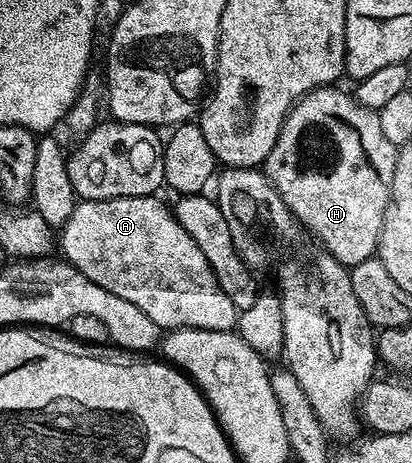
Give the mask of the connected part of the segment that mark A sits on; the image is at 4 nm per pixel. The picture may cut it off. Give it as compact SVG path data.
M124 197L105 201L83 201L74 207L74 215L62 227L64 234L59 234L58 245L64 253L63 260L72 265L86 279L98 283L110 295L118 295L118 299L126 299L126 303L134 303L138 311L142 311L160 325L161 330L205 329L206 331L232 331L238 325L238 310L230 303L226 291L218 287L218 279L214 279L214 271L210 271L210 263L206 263L206 255L198 248L198 243L186 235L182 223L178 223L175 212L159 201L160 197Z

